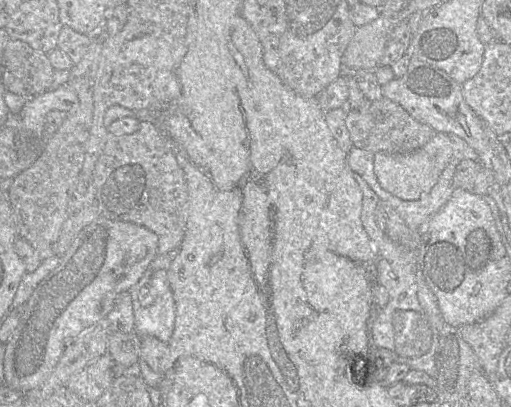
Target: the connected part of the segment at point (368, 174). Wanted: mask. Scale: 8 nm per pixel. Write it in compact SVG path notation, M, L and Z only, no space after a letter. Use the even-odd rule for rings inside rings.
M353 146L348 154L348 165L353 172L358 173L368 183L381 201L387 204L399 202L380 186L374 172L374 154Z

